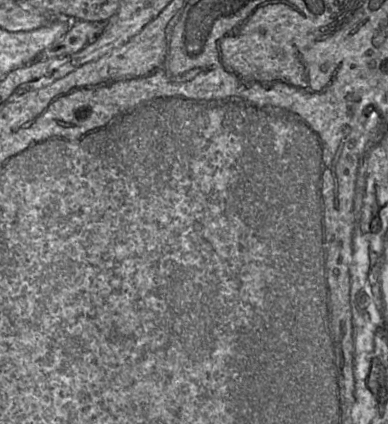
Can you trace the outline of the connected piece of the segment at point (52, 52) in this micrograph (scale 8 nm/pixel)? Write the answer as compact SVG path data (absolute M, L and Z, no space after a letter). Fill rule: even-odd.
M73 21L69 31L57 42L42 51L37 59L49 59L73 54L84 48L103 30L105 22Z

